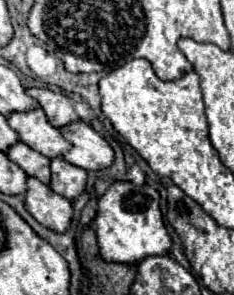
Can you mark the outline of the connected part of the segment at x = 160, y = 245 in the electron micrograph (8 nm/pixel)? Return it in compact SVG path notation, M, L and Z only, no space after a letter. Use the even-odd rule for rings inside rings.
M112 182L98 200L98 214L92 224L98 234L100 254L106 262L138 264L148 256L164 256L172 248L172 238L162 220L160 194L148 184L136 186L132 182Z

